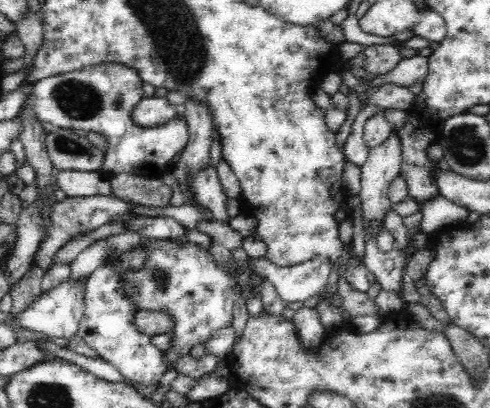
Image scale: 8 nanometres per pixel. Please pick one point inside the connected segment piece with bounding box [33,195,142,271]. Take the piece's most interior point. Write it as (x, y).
(72, 216)

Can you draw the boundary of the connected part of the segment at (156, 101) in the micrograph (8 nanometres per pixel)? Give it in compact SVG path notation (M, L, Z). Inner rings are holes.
M141 97L132 112L133 122L139 127L162 126L174 116L174 105L170 105L166 97Z

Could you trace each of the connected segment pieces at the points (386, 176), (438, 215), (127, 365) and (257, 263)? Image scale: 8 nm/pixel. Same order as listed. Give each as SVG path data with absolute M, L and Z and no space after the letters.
M392 127L386 140L380 142L378 146L370 148L368 160L361 166L361 188L359 196L361 198L365 222L372 220L372 218L378 218L378 220L384 219L386 210L391 206L390 201L388 201L387 192L390 183L399 175L402 164L402 143L394 130Z
M440 195L420 202L419 210L422 213L422 232L432 234L443 228L469 224L466 220L469 210Z
M144 245L134 247L129 252L119 256L118 259L112 260L111 263L102 264L97 270L94 270L85 280L85 308L82 321L79 323L79 335L92 350L96 351L98 358L112 364L118 371L120 371L123 380L128 386L133 386L135 390L138 388L148 388L152 384L157 385L163 374L167 369L174 368L180 374L186 374L190 378L201 379L203 374L213 373L216 365L221 360L213 354L205 354L198 360L194 359L191 355L182 355L175 363L174 366L168 366L168 359L164 358L164 352L158 350L150 344L150 335L144 335L133 324L134 314L137 314L136 303L132 302L131 292L129 288L125 287L125 274L133 273L141 269L149 256L148 247Z
M258 258L252 259L252 265L258 271L259 277L274 286L284 305L304 302L308 298L322 294L331 272L331 261L326 258L316 258L286 268L278 268L265 258Z

